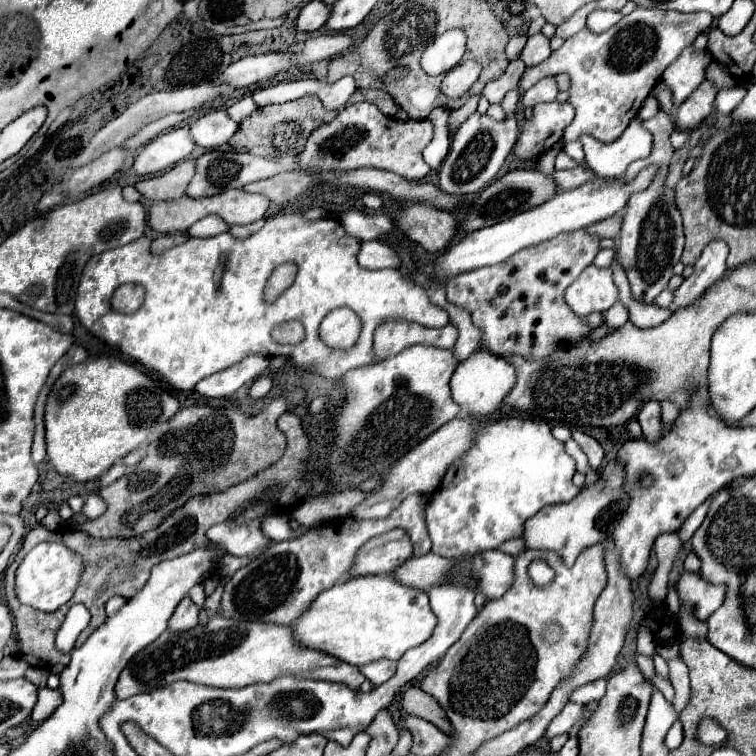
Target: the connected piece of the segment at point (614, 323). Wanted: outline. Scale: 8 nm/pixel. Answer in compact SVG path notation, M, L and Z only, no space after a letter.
M615 303L613 309L607 309L603 313L603 325L609 329L619 329L627 321L627 309L621 303Z

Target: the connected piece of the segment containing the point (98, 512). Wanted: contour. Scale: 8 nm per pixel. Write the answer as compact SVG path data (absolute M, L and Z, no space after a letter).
M87 495L85 497L85 505L83 505L83 509L81 509L81 513L79 515L83 515L83 517L87 517L87 519L97 519L97 517L101 517L103 513L105 513L105 503L103 503L103 499L99 497L99 495Z

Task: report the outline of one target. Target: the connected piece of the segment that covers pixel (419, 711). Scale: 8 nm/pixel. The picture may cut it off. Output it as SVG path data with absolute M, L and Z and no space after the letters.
M409 687L405 693L401 693L401 707L415 717L421 717L433 725L437 725L443 733L451 731L449 719L445 715L445 711L439 707L439 703L427 695L425 691L421 691L419 687Z

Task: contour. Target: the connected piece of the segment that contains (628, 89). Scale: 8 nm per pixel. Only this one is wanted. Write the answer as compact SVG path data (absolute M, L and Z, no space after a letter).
M637 7L601 35L585 27L569 37L561 49L549 55L549 59L525 69L521 89L527 91L541 77L567 73L571 79L569 103L573 103L577 115L565 129L563 143L577 141L581 133L589 133L605 143L615 141L637 117L637 111L651 89L661 81L665 65L691 45L699 33L707 31L711 23L713 15L709 13L677 13Z

